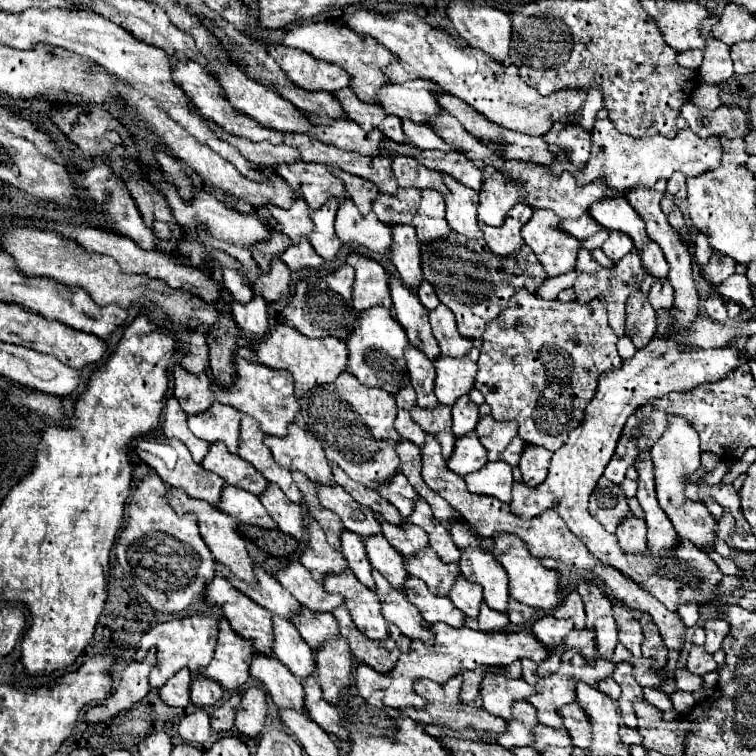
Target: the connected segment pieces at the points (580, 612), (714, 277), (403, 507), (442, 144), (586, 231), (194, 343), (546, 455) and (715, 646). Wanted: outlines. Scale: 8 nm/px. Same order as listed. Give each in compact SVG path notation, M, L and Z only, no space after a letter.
M572 591L554 611L554 617L558 619L572 619L574 621L574 629L582 631L584 625L584 607L582 607L582 599L576 591Z
M712 253L708 265L702 269L702 277L706 281L716 283L716 285L734 273L736 273L736 261L730 259L728 255L722 255L722 253Z
M400 471L396 475L396 479L388 487L380 489L380 495L384 499L388 499L388 503L392 503L404 517L408 517L412 513L412 509L416 505L416 497L418 497L414 487L408 483L404 473L400 473Z
M406 119L402 123L404 123L404 133L408 135L408 141L412 145L416 145L420 149L440 149L444 153L456 151L456 147L446 143L432 127L428 127L428 125L414 125L414 123L408 123Z
M584 215L580 219L564 219L560 221L560 229L574 235L576 239L586 239L586 237L594 235L600 229L600 225L590 215Z
M194 331L190 335L190 343L188 343L188 351L182 357L182 367L186 367L186 371L200 375L206 373L208 369L208 343L206 343L208 333L206 331Z
M532 445L526 447L526 451L520 459L520 465L518 465L526 485L534 487L546 479L552 456L553 453L544 447L532 447Z
M712 617L704 623L704 629L706 629L706 649L716 653L722 645L724 637L730 633L730 623L726 619Z

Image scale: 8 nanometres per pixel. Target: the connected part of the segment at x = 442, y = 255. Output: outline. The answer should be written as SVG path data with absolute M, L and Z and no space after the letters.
M452 231L452 235L440 243L432 243L432 247L420 247L426 281L434 285L440 301L456 315L460 335L470 339L484 335L486 325L506 309L510 297L516 291L526 289L536 295L538 287L548 277L544 275L536 255L532 255L526 245L520 249L518 257L498 259L488 251L484 239L464 239Z

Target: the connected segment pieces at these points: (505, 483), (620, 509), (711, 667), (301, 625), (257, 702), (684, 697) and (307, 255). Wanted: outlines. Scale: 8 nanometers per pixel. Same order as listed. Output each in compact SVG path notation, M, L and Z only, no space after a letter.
M504 461L488 463L484 471L476 471L476 475L468 475L464 481L472 493L492 495L502 503L512 501L512 465Z
M604 475L600 477L596 489L590 495L590 515L608 531L616 533L618 525L632 515L626 495L620 485L610 483Z
M692 645L690 653L688 653L688 663L686 669L696 673L696 675L706 675L708 671L716 671L716 661L714 655L708 653L702 645Z
M304 607L304 615L300 615L300 619L292 619L292 623L300 631L302 639L314 651L318 651L324 645L326 639L332 639L332 637L340 635L338 621L332 613L316 613L316 611L308 611Z
M250 687L244 691L242 697L242 707L236 713L234 727L248 737L256 737L266 721L266 693L260 687Z
M676 690L670 695L670 700L673 703L675 710L680 715L689 713L696 704L692 694L682 690Z
M300 239L300 245L288 247L288 251L284 251L284 255L280 259L288 265L290 271L304 271L304 269L318 271L324 263L324 259L320 259L320 255L316 255L316 251L312 249L308 239Z

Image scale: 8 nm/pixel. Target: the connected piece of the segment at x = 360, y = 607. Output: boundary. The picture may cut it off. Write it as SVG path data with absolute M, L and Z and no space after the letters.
M346 571L344 575L330 575L324 579L324 589L328 593L340 593L346 599L346 607L360 629L366 637L380 641L388 639L388 623L380 613L380 599L376 599L374 591L368 591L352 571Z

